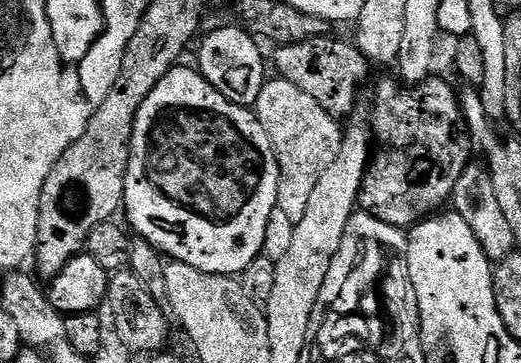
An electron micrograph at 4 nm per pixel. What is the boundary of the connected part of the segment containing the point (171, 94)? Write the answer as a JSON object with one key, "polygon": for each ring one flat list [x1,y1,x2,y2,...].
{"polygon":[[175,66,168,74,164,74,164,78,160,78,156,90,152,90,152,94,144,98,136,114,134,129,130,135,130,161,124,186,124,216,126,212,127,218,130,219,129,227,134,227,138,231,135,233,148,241,153,248,157,248,163,257,180,264,196,266,196,270,204,270,208,274,238,278,253,259,262,255,264,230,268,230,268,218,272,218,272,210,278,207,280,170,272,146,268,142,268,134,264,134,264,126,260,126,257,115,250,108,241,108,224,94,217,92,201,72,193,67,182,67]]}

